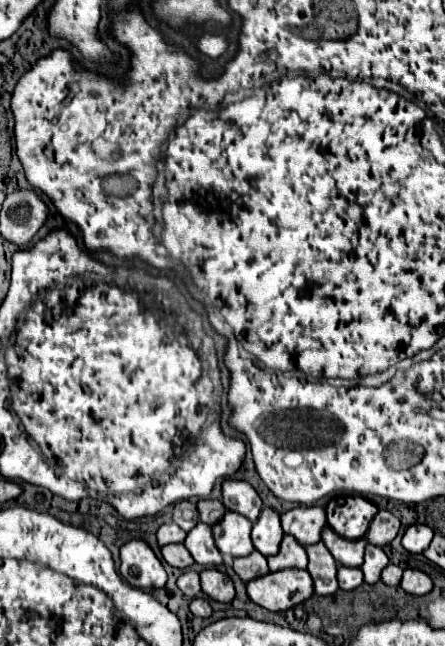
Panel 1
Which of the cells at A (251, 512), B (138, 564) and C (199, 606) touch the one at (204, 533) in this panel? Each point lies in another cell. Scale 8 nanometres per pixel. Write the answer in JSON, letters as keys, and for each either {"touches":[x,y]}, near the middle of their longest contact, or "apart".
{"A":"apart","B":"apart","C":"apart"}

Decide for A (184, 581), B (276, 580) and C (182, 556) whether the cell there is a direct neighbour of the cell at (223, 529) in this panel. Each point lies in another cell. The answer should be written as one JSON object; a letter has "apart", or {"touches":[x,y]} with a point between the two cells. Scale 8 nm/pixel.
{"A":"apart","B":"apart","C":"apart"}

